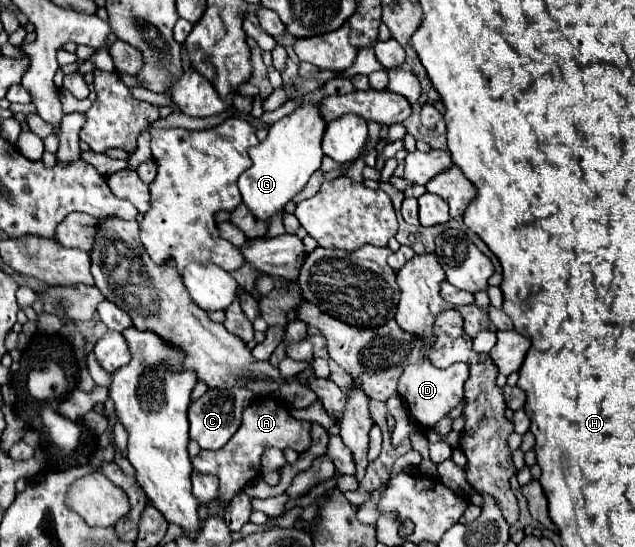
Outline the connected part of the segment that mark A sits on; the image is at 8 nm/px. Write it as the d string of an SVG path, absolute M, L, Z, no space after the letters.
M266 397L266 401L254 403L246 407L246 413L242 413L242 425L234 433L234 437L218 451L200 451L192 459L192 467L198 473L212 473L220 477L220 493L214 503L210 503L210 515L220 515L222 510L220 504L229 503L230 499L244 489L244 485L256 477L260 477L260 457L264 449L278 447L286 449L292 447L298 453L306 451L310 445L310 423L298 421L290 417L288 407L284 407L278 399Z

